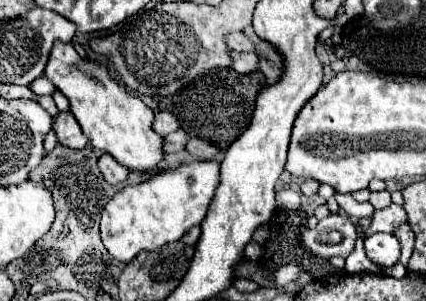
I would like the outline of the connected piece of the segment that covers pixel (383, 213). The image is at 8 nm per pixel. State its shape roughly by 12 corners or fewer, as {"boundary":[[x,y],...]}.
{"boundary":[[391,204],[375,210],[365,236],[393,232],[407,222],[401,206]]}

